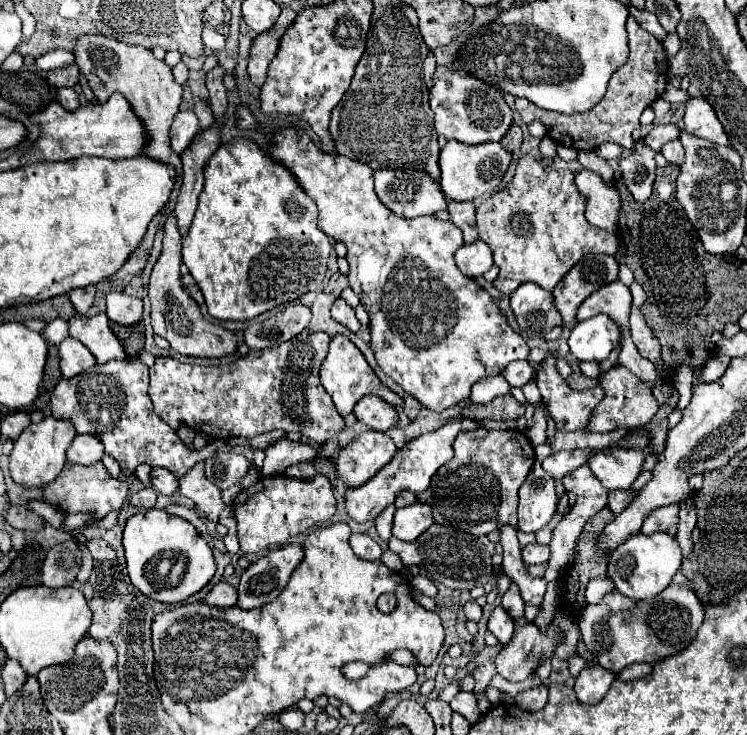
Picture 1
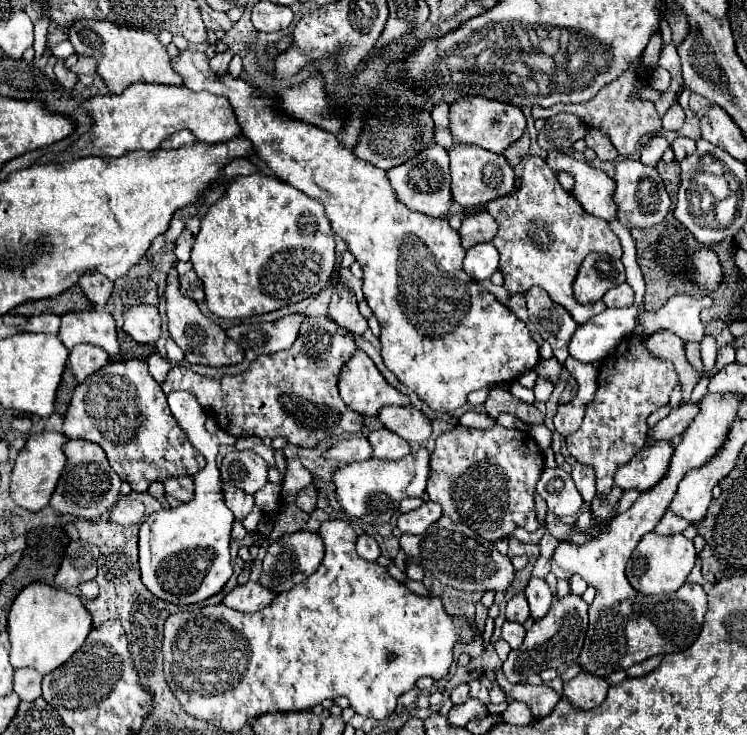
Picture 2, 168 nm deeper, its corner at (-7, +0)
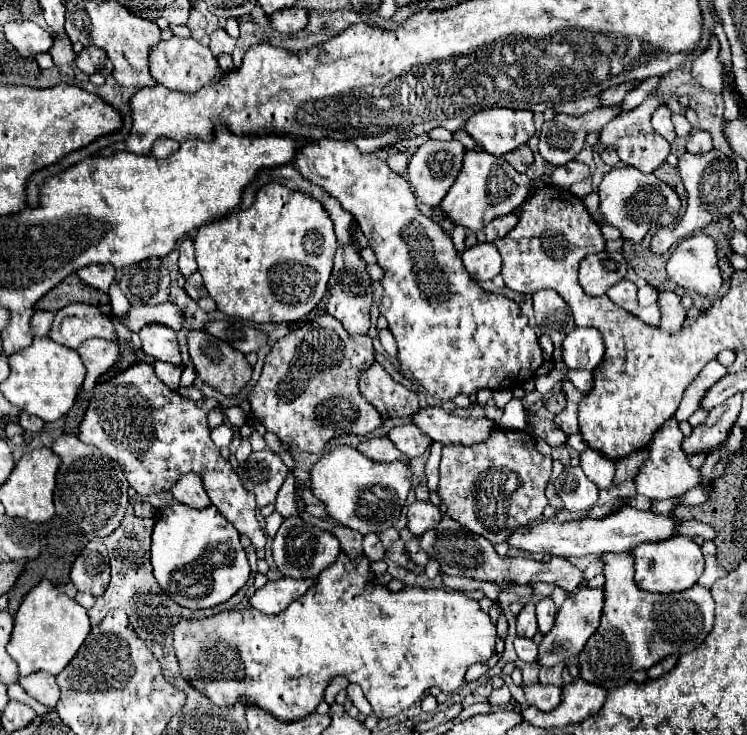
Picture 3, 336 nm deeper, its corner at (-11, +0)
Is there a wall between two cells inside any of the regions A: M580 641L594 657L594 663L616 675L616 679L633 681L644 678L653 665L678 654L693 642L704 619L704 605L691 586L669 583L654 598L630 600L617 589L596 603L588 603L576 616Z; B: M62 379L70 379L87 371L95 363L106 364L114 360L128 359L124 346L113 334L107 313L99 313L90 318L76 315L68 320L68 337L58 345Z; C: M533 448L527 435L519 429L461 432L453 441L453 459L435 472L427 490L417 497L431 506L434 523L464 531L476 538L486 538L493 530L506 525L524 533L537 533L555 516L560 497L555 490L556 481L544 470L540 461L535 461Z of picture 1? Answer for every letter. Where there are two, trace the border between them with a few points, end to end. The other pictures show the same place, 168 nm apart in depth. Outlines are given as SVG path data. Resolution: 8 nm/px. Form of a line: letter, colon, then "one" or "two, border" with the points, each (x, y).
A: two, border (653, 664), (649, 661), (636, 662), (626, 665), (616, 675)
B: two, border (68, 337), (74, 337), (80, 341), (95, 358), (96, 362)
C: two, border (536, 461), (532, 464), (527, 477), (517, 492), (517, 527)

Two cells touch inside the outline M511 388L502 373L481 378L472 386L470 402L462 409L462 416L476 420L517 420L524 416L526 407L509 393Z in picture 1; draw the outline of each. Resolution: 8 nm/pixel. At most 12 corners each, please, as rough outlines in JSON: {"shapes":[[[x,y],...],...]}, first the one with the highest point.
{"shapes":[[[502,373],[472,386],[469,400],[487,403],[511,388]],[[504,394],[487,403],[469,402],[469,419],[517,420],[526,407]]]}

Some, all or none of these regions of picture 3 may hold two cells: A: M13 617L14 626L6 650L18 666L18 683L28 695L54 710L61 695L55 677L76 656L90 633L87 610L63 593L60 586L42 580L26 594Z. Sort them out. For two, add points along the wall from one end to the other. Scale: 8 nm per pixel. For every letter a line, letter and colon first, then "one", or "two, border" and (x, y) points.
A: two, border (55, 676), (48, 671), (40, 670), (19, 677)

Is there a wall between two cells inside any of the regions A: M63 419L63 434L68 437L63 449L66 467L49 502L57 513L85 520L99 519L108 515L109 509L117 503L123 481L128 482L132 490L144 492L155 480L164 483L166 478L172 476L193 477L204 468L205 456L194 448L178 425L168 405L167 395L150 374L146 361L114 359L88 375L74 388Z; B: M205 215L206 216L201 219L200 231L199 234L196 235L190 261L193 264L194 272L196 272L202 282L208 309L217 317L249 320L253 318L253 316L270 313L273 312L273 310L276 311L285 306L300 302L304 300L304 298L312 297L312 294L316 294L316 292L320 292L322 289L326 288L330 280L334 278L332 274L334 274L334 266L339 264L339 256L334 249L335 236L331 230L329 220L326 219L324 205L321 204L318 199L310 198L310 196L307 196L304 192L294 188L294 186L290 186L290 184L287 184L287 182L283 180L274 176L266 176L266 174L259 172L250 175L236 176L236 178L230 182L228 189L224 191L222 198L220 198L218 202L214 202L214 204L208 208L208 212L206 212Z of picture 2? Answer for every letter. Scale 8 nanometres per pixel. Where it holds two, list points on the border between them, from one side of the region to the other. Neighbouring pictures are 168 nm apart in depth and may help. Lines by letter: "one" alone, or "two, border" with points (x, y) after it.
A: two, border (68, 439), (82, 438), (96, 443), (103, 450), (111, 469), (122, 481)
B: one

